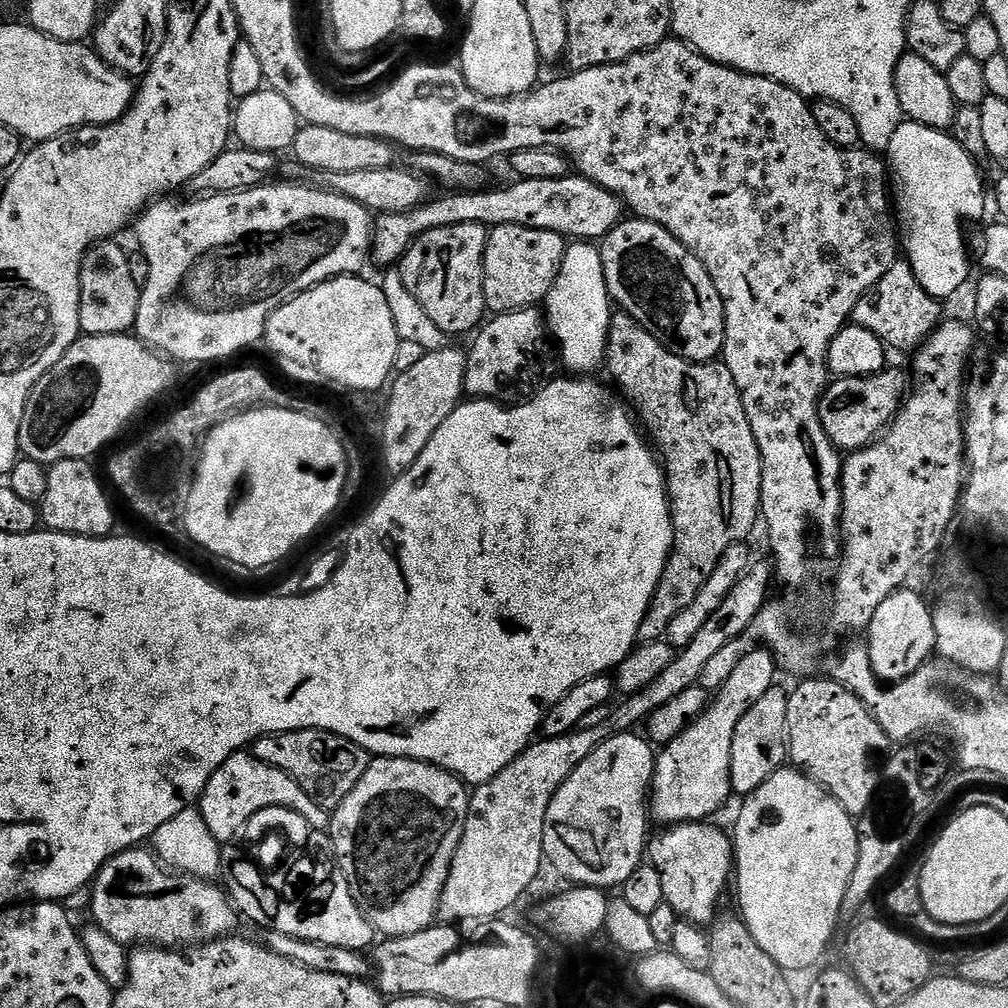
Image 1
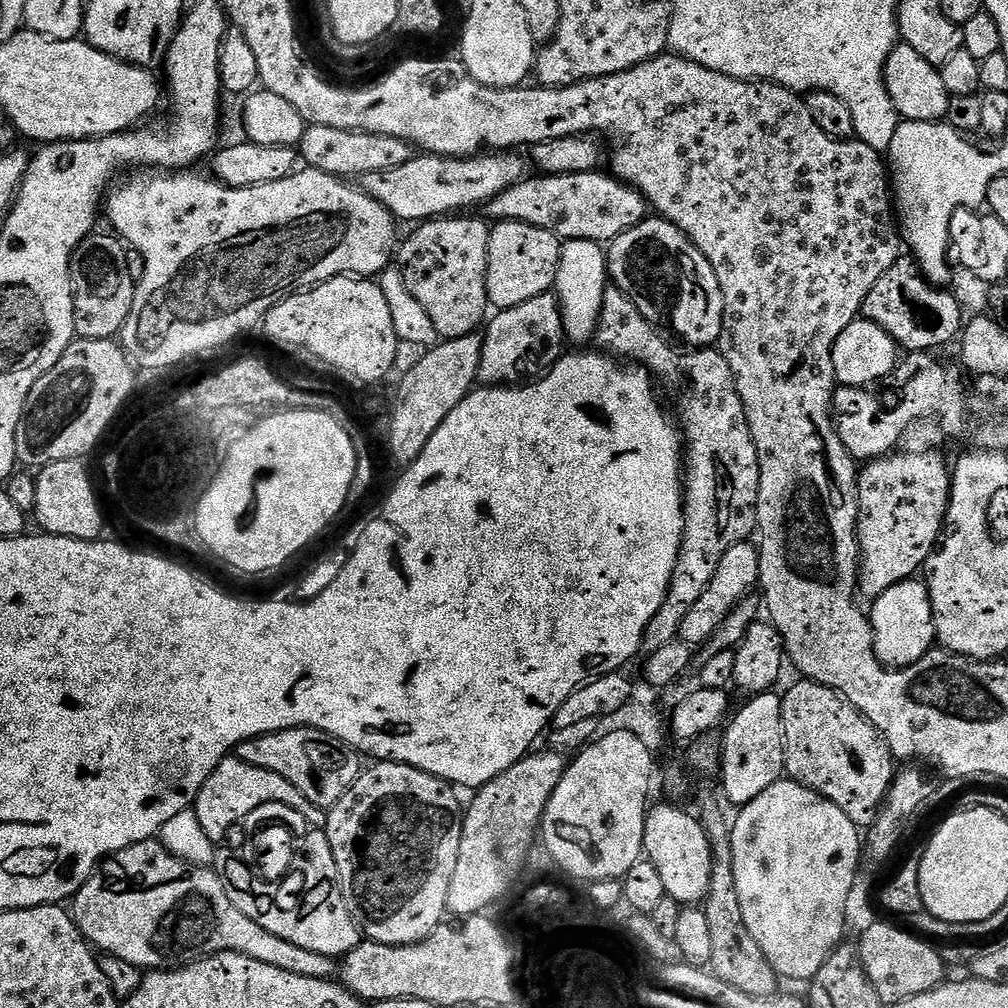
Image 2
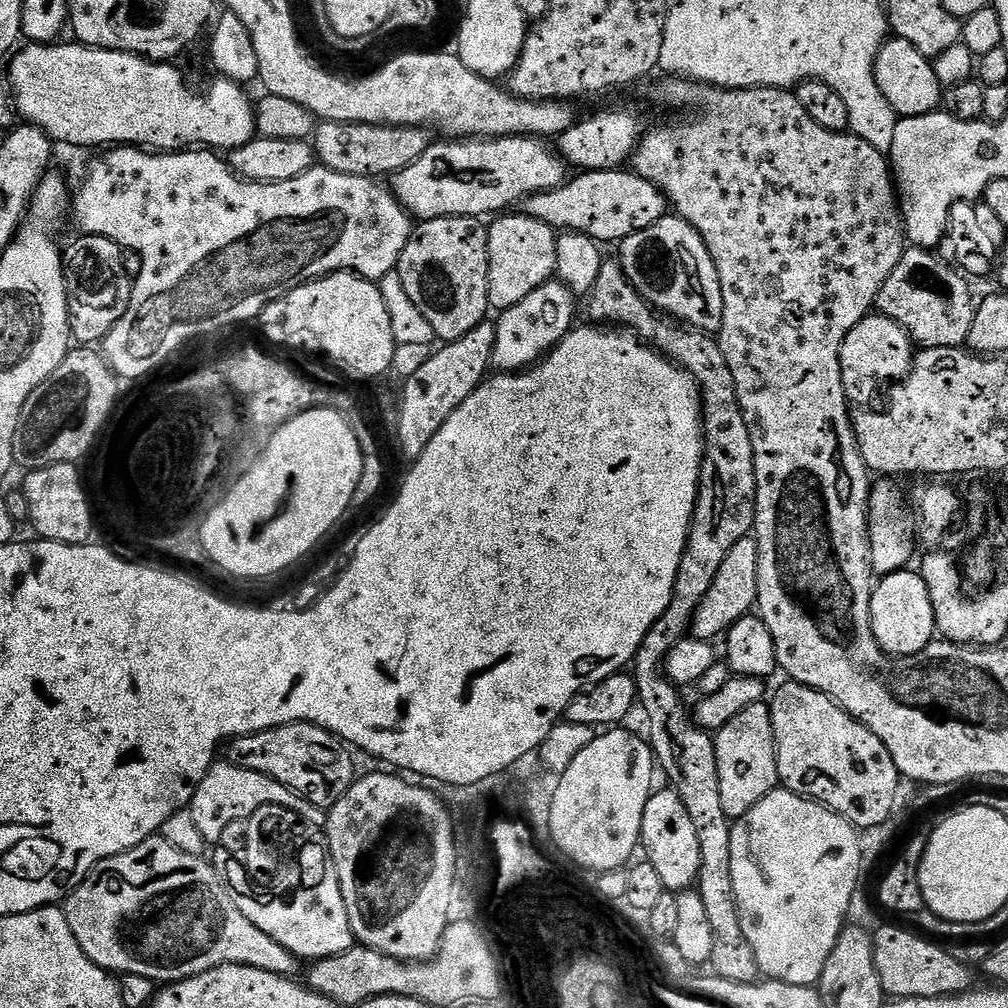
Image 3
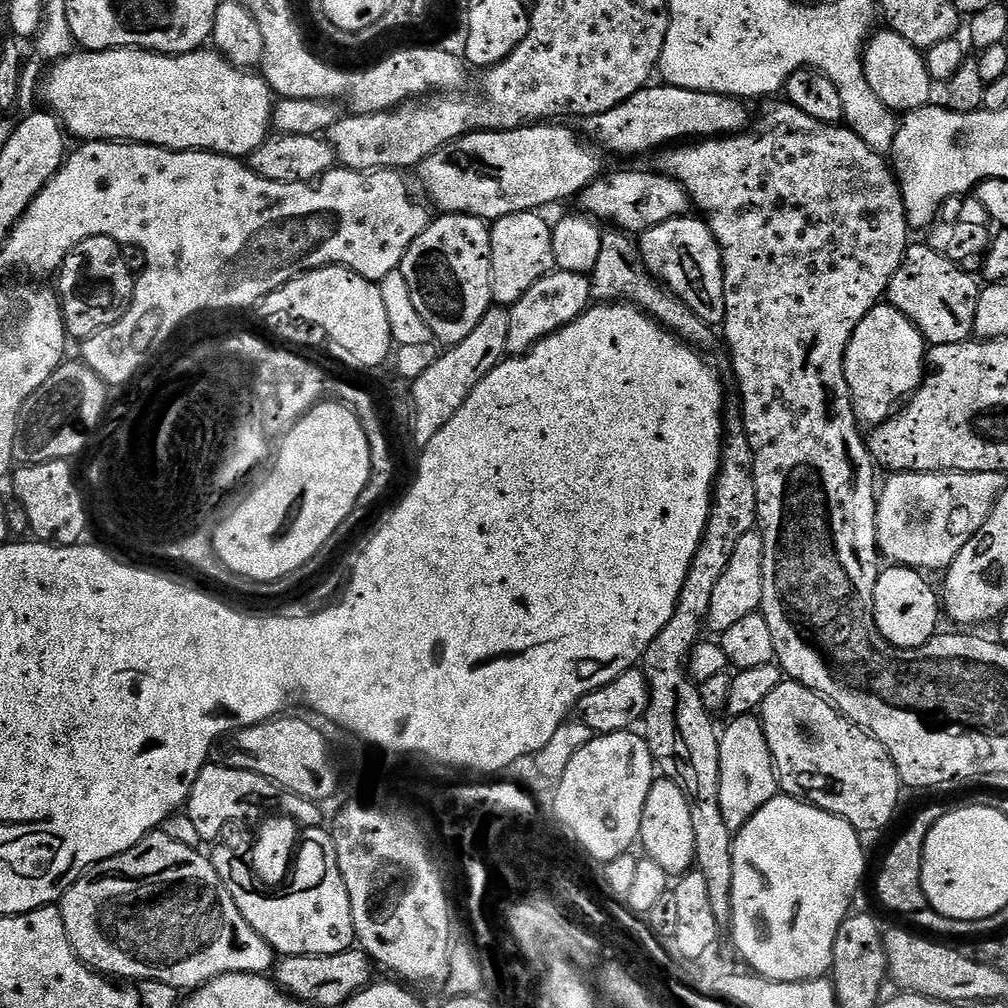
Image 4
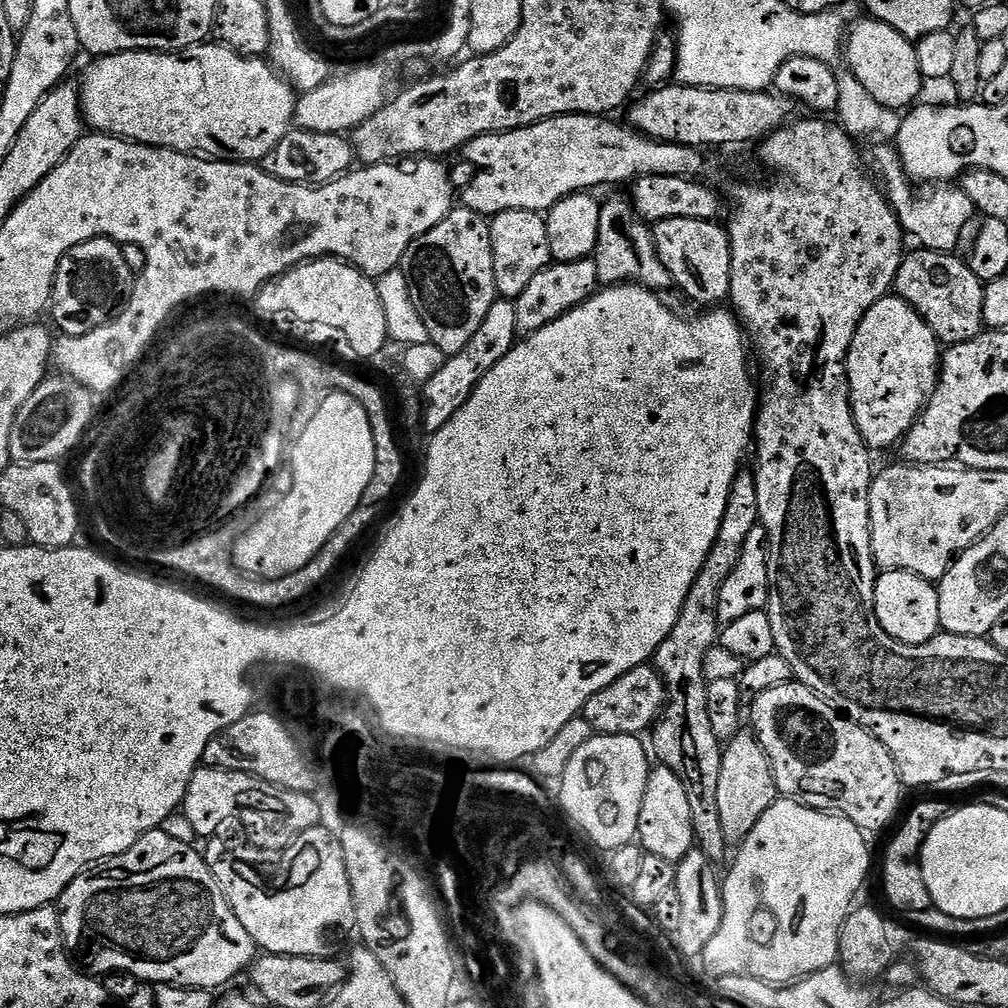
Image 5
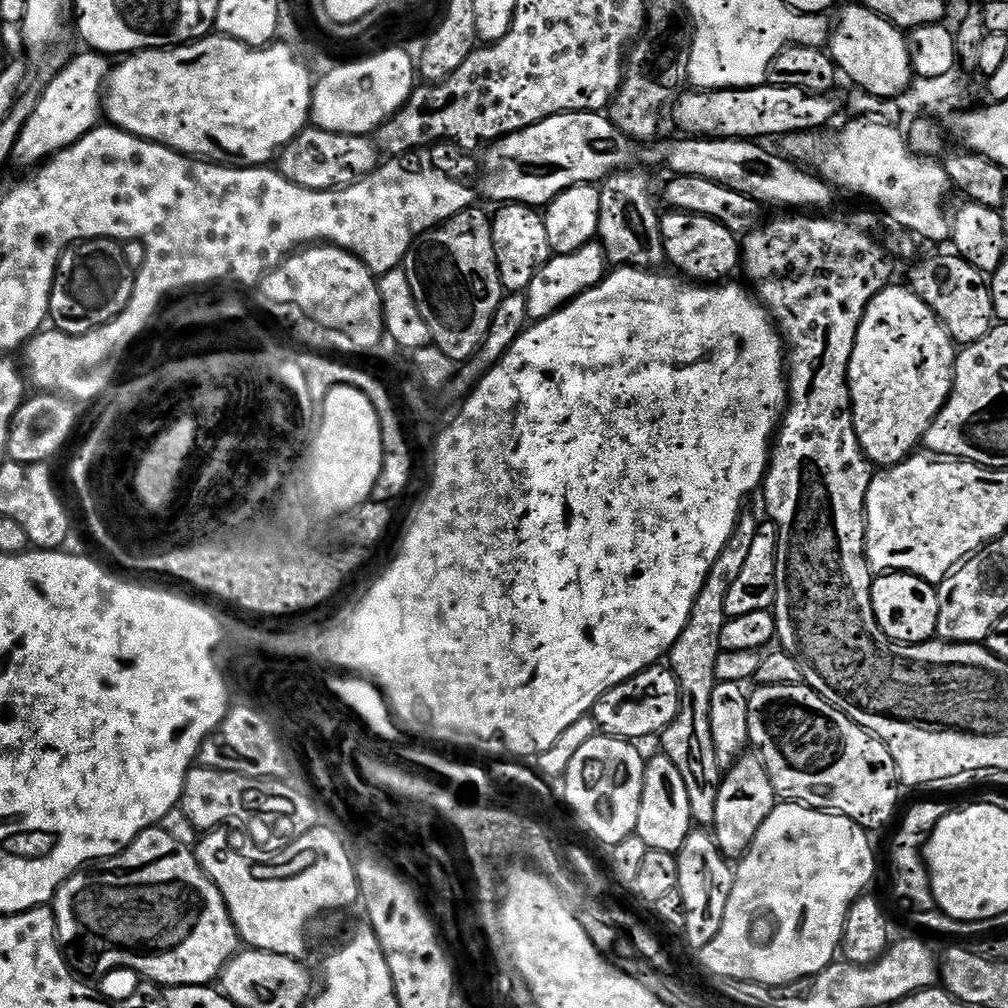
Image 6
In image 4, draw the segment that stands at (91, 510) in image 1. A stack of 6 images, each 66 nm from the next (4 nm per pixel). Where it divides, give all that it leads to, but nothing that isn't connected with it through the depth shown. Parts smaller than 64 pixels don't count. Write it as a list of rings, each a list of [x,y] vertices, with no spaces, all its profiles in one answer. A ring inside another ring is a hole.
[[[42,462],[15,469],[10,485],[16,491],[15,499],[30,517],[30,532],[37,541],[67,546],[85,539],[84,531],[90,528],[90,522],[84,512],[80,512],[80,500],[76,500],[76,488],[72,488],[72,482],[68,480],[68,467],[65,464]]]

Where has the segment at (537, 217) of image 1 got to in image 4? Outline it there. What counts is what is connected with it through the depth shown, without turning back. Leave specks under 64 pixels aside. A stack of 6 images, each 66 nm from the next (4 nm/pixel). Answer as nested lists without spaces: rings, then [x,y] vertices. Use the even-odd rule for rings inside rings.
[[[659,170],[607,172],[585,186],[578,197],[579,211],[587,214],[593,221],[605,220],[608,226],[615,226],[629,234],[639,234],[654,226],[662,226],[662,222],[670,222],[680,216],[689,215],[693,207],[692,197],[686,189],[674,178],[665,176]]]

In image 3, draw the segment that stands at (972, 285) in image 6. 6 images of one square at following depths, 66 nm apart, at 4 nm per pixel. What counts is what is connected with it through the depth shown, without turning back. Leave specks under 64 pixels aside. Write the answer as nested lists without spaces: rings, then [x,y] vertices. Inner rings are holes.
[[[905,247],[898,266],[894,266],[894,271],[890,273],[890,278],[886,278],[882,290],[878,290],[875,311],[898,322],[898,326],[906,330],[913,345],[920,348],[959,348],[967,345],[976,304],[972,300],[971,290],[968,289],[969,281],[955,267],[949,267],[927,248]]]

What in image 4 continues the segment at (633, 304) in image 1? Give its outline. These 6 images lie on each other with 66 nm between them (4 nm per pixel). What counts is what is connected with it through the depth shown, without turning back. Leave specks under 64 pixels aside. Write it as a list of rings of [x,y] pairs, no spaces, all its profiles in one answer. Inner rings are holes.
[[[695,215],[680,216],[677,220],[662,222],[662,226],[654,226],[650,230],[639,233],[638,247],[640,259],[648,273],[656,277],[672,295],[678,297],[702,322],[713,326],[723,325],[724,322],[724,263],[718,242],[708,229],[707,223]]]

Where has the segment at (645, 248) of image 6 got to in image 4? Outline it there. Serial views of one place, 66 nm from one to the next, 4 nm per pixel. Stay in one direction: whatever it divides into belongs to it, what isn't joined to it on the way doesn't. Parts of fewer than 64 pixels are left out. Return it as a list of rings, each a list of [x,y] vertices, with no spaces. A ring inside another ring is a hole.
[[[608,230],[602,235],[602,250],[598,250],[598,262],[594,262],[594,270],[590,273],[593,301],[601,304],[632,304],[641,308],[647,316],[655,318],[663,328],[679,336],[686,344],[701,353],[709,354],[718,344],[718,336],[713,325],[702,322],[690,306],[672,295],[656,277],[648,273],[644,261],[640,259],[637,241],[623,230]]]

